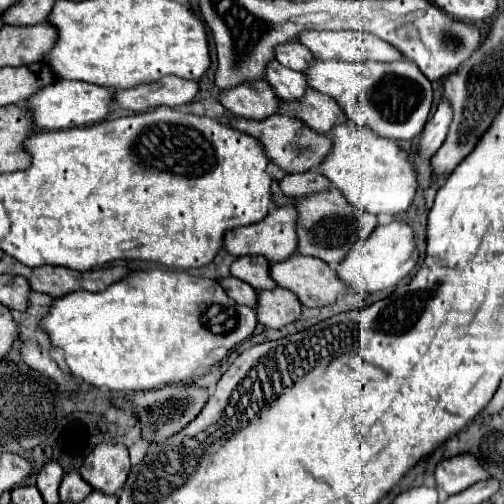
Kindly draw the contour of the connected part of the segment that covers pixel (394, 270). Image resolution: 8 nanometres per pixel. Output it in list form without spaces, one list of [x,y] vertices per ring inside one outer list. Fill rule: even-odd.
[[[391,222],[387,226],[377,226],[369,238],[361,240],[337,266],[337,278],[347,284],[359,296],[373,294],[377,290],[393,288],[399,280],[403,280],[419,260],[419,252],[415,250],[413,230],[403,222]]]

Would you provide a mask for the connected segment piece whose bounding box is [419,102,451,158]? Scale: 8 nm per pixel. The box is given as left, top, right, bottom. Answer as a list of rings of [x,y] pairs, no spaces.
[[[441,102],[437,106],[437,112],[433,114],[433,118],[425,124],[425,128],[421,132],[421,140],[419,140],[421,158],[431,158],[439,150],[439,146],[443,144],[445,134],[449,130],[449,122],[451,122],[449,104]]]

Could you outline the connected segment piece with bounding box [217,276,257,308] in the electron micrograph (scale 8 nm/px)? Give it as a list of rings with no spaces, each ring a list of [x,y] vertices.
[[[229,276],[229,278],[219,278],[217,280],[219,284],[221,284],[221,288],[235,300],[235,302],[239,302],[239,304],[245,304],[245,306],[249,306],[249,308],[255,308],[255,290],[247,284],[247,282],[241,282],[241,280],[237,280],[237,278],[233,278],[233,276]]]

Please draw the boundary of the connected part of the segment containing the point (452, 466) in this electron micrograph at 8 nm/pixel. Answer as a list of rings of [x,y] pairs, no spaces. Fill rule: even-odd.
[[[461,454],[461,456],[441,460],[435,468],[437,488],[445,490],[447,494],[457,494],[461,490],[467,490],[475,482],[481,482],[487,478],[489,478],[489,472],[471,454]]]

